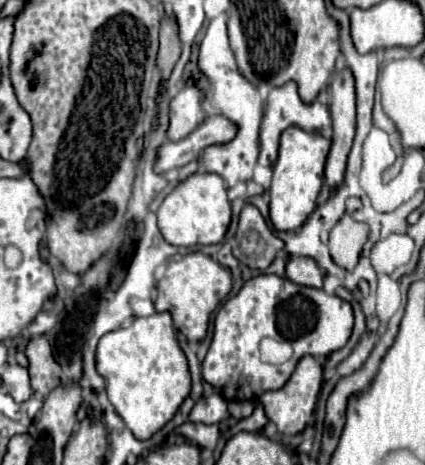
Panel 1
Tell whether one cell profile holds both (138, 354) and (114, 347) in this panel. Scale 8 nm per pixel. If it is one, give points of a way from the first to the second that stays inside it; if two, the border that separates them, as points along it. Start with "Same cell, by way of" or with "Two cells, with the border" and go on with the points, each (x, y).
Same cell, by way of (120, 358)

